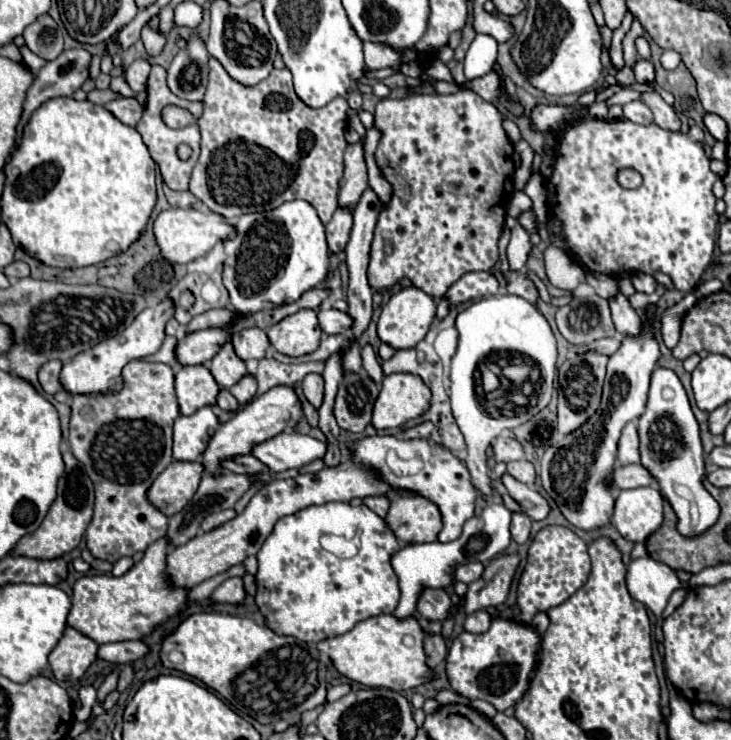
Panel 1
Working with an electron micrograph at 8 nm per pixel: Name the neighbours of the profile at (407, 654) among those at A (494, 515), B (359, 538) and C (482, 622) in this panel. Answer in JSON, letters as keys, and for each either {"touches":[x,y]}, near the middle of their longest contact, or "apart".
{"A":{"touches":[404,617]},"B":{"touches":[354,625]},"C":"apart"}

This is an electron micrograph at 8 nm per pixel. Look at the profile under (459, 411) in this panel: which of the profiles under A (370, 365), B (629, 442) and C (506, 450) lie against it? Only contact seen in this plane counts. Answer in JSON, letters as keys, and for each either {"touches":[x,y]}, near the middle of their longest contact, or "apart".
{"A":"apart","B":"apart","C":{"touches":[493,440]}}

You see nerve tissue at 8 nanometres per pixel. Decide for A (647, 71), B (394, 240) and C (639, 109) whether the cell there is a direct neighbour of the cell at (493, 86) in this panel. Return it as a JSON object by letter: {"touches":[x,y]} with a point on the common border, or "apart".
{"A":"apart","B":{"touches":[479,95]},"C":"apart"}

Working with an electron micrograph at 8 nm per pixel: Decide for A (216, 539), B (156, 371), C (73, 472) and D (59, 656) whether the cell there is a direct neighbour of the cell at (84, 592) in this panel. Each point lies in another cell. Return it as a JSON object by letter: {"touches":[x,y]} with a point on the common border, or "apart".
{"A":{"touches":[170,576]},"B":{"touches":[154,542]},"C":"apart","D":{"touches":[84,634]}}

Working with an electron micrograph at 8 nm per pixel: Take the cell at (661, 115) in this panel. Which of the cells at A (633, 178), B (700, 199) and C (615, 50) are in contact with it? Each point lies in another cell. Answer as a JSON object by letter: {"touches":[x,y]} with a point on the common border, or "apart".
{"A":"apart","B":{"touches":[666,129]},"C":"apart"}

